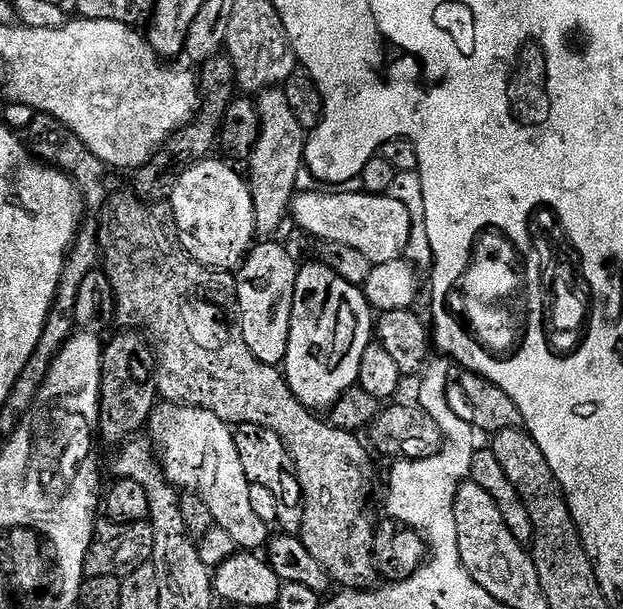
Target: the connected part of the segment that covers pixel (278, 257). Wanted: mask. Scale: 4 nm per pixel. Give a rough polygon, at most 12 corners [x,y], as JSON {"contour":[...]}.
{"contour":[[257,243],[235,273],[246,346],[286,358],[298,263]]}

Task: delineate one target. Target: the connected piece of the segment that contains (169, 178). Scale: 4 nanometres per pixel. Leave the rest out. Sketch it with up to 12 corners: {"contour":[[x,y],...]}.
{"contour":[[232,59],[199,65],[195,120],[169,136],[131,191],[167,201],[178,178],[213,155],[237,91]]}

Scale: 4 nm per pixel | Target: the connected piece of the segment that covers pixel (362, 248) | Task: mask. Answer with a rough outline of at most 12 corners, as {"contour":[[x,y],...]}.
{"contour":[[301,191],[290,216],[373,266],[407,253],[410,210],[391,194]]}

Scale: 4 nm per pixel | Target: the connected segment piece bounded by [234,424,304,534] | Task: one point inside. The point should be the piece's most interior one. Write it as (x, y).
(264, 457)

